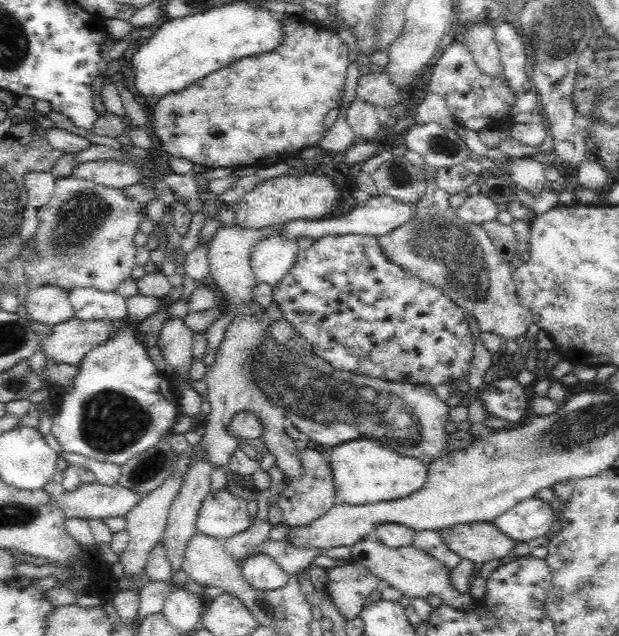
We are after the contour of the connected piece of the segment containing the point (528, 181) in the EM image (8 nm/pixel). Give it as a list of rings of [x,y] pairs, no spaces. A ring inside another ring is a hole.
[[[522,157],[510,160],[510,173],[512,181],[519,189],[539,196],[544,190],[548,189],[545,185],[545,166],[531,158]]]

